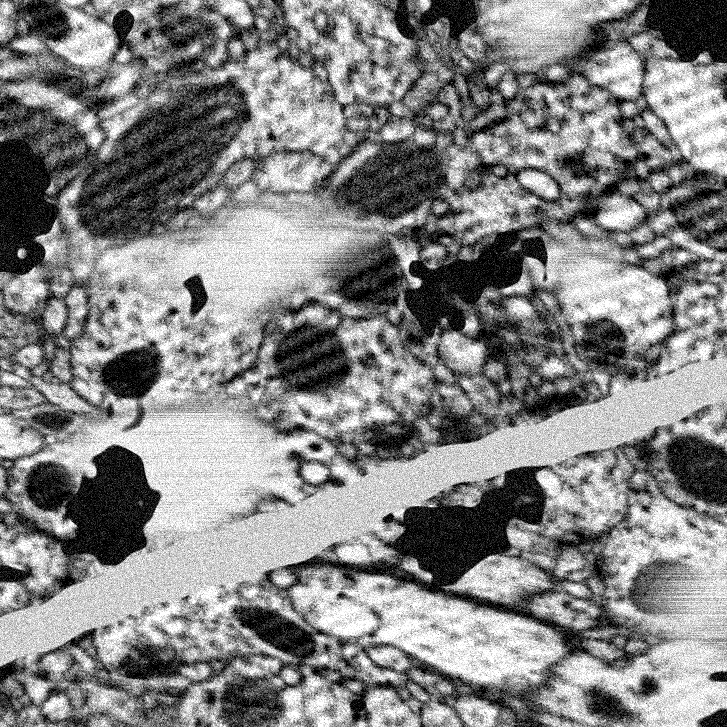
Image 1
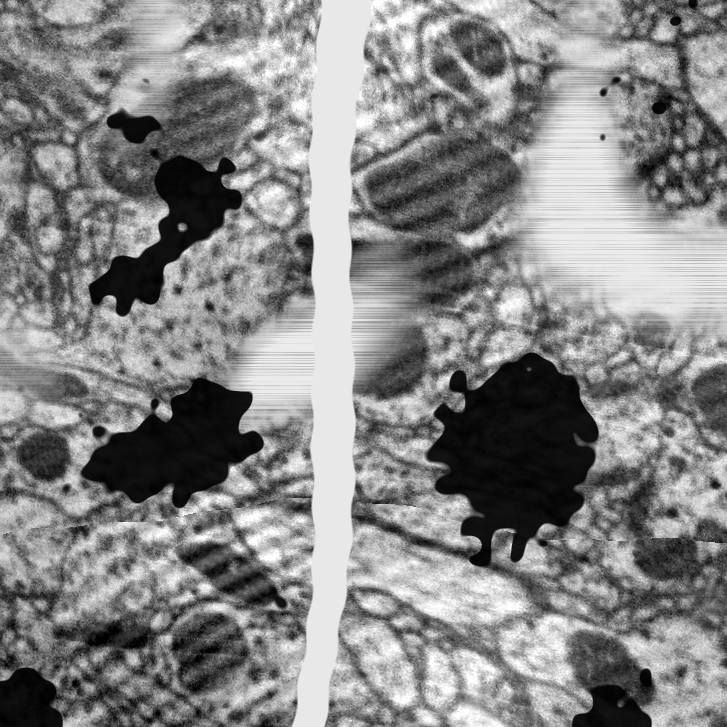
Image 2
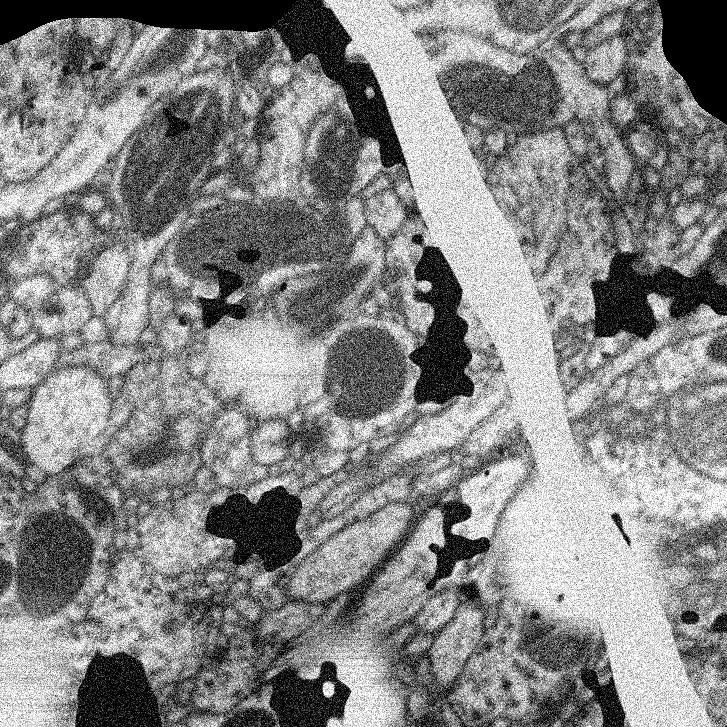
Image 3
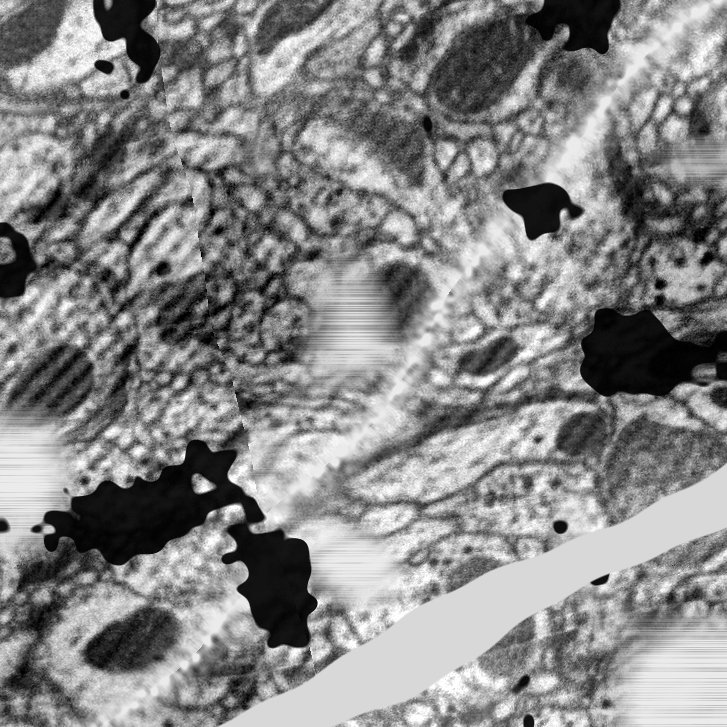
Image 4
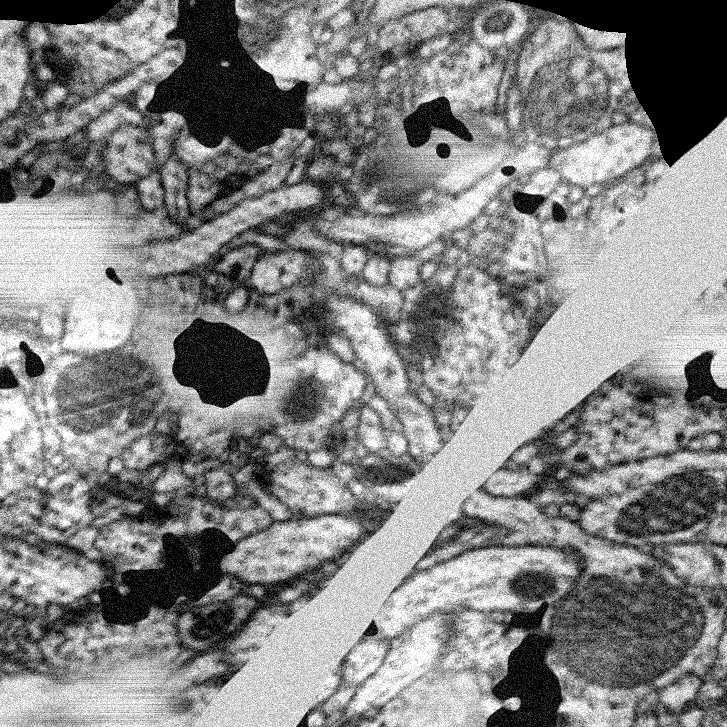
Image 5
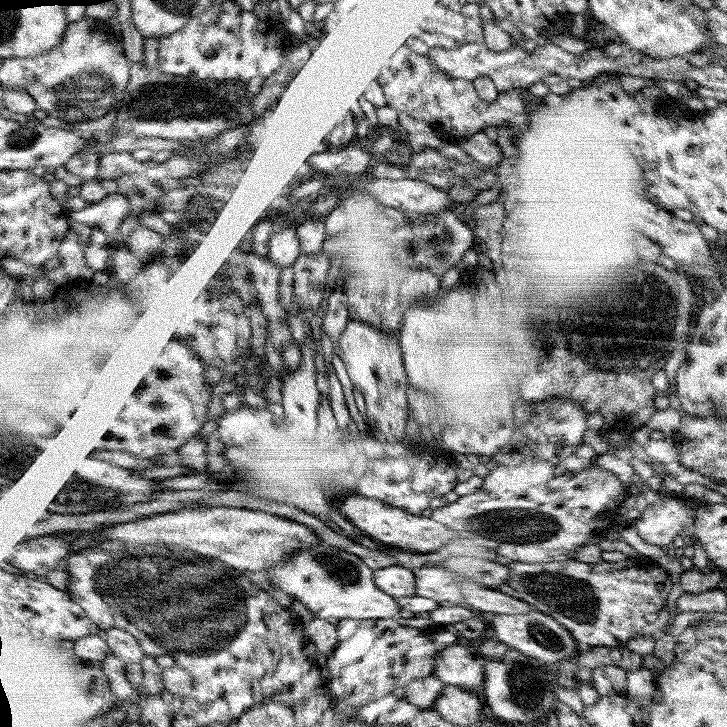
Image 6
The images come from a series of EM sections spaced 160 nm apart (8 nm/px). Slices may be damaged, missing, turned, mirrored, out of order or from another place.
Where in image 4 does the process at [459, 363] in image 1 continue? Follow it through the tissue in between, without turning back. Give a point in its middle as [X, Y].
[316, 281]

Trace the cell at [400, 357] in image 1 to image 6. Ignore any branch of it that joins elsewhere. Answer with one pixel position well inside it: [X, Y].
[380, 377]

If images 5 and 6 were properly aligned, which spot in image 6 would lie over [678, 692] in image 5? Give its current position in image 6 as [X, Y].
[140, 655]

